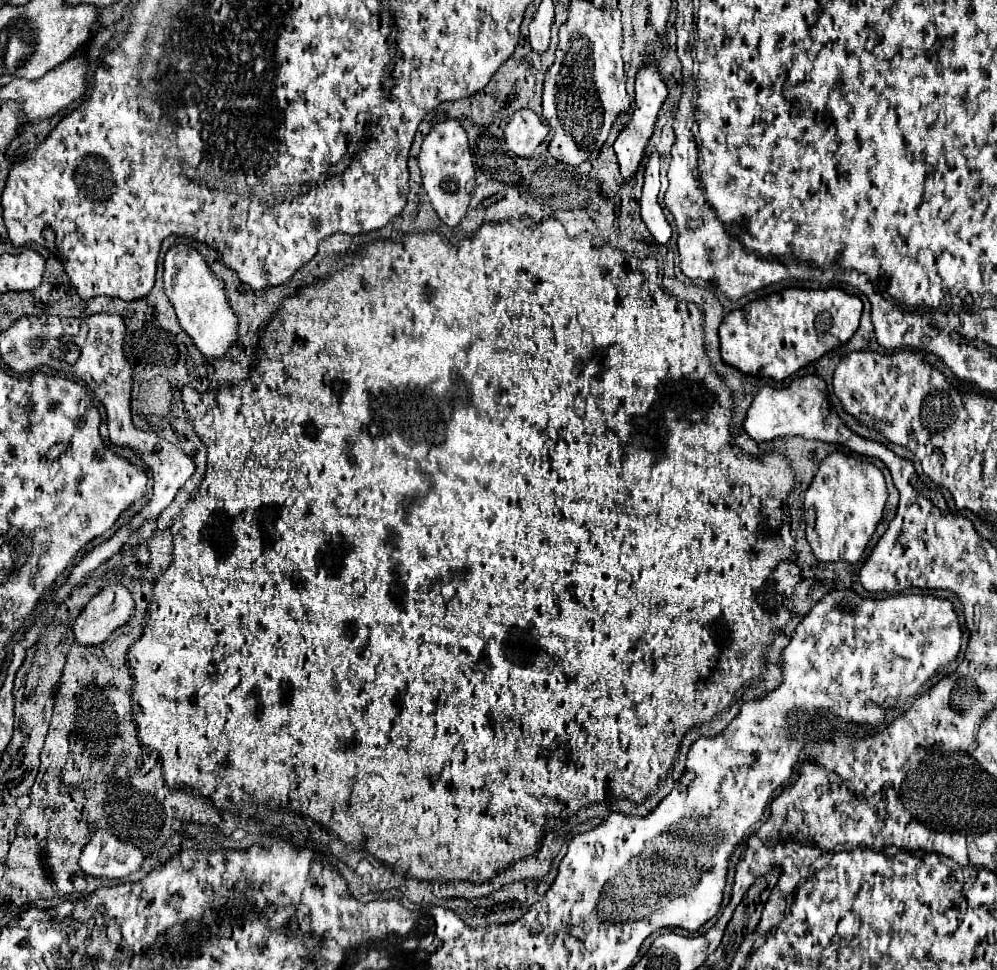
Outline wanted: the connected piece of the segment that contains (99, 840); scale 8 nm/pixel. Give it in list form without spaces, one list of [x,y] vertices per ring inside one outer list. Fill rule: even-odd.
[[[97,831],[83,849],[81,869],[93,879],[121,879],[143,867],[145,855],[139,847],[119,841],[113,833]]]

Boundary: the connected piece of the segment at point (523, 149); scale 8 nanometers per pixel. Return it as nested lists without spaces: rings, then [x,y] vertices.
[[[521,109],[513,115],[505,129],[505,139],[509,149],[519,157],[531,157],[533,151],[547,137],[549,127],[531,109]]]

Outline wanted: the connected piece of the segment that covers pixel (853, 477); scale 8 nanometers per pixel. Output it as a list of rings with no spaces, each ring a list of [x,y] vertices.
[[[831,453],[823,459],[815,481],[805,493],[807,541],[819,561],[857,563],[883,517],[887,489],[883,473],[865,461],[845,453]]]

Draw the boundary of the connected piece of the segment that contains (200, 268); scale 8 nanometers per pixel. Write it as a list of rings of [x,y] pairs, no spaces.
[[[185,243],[173,245],[165,253],[163,281],[165,295],[177,313],[177,321],[181,329],[193,339],[197,349],[205,357],[225,357],[229,347],[237,341],[237,317],[227,303],[225,283],[215,277],[205,259]]]

